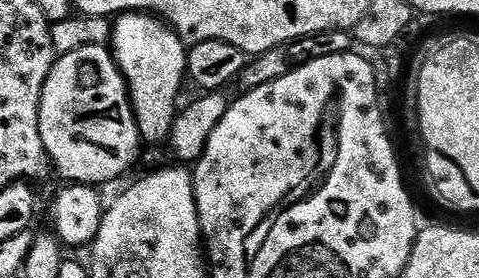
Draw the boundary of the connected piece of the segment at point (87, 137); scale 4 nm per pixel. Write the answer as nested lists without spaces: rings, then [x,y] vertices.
[[[97,43],[96,45],[81,47],[72,53],[61,56],[61,58],[55,62],[54,68],[50,71],[50,76],[44,85],[42,96],[40,97],[40,137],[44,141],[44,149],[46,150],[52,167],[55,167],[55,169],[66,178],[66,181],[74,185],[99,185],[98,183],[110,183],[113,179],[120,178],[121,175],[137,161],[138,154],[141,153],[142,147],[144,148],[144,140],[140,129],[137,127],[134,110],[130,104],[130,90],[126,88],[126,79],[122,75],[122,70],[118,68],[118,63],[114,60],[109,46]]]

